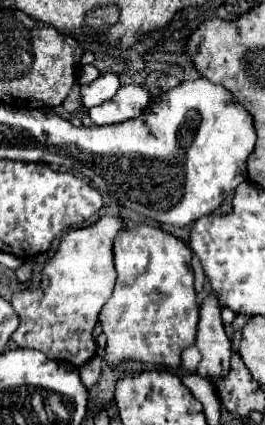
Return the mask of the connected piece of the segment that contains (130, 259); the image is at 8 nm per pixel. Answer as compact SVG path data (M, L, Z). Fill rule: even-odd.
M138 225L116 237L114 267L118 279L110 301L100 311L100 323L108 337L106 359L110 365L136 359L172 369L180 367L180 353L194 345L198 323L190 261L192 251L188 245L160 227Z

